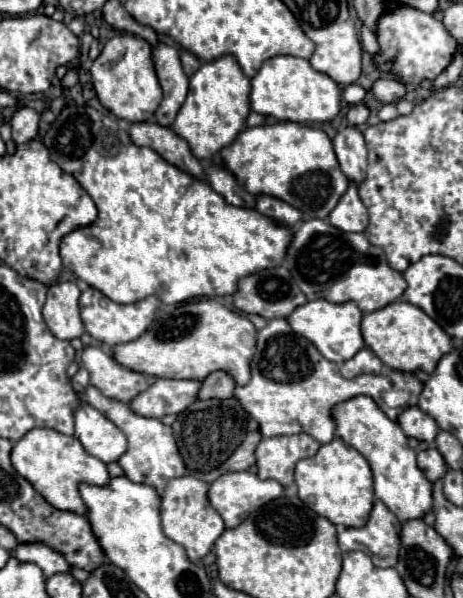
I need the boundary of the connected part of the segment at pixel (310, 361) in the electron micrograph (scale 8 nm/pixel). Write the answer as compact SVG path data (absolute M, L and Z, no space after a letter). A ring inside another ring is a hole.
M278 318L270 320L266 328L258 330L256 352L250 360L250 382L244 386L236 384L234 398L258 422L260 434L264 438L304 432L320 444L326 444L334 438L334 420L330 416L334 404L360 394L380 400L382 394L381 399L387 407L386 414L396 420L402 408L416 404L418 388L422 388L422 382L414 374L402 374L396 370L388 374L362 374L358 378L346 380L340 376L338 366L326 360L310 340L294 334L288 320ZM398 388L410 388L412 392Z

